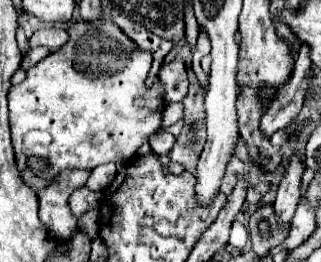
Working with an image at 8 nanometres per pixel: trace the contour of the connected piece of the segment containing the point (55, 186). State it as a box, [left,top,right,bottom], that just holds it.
[38,170,90,238]

